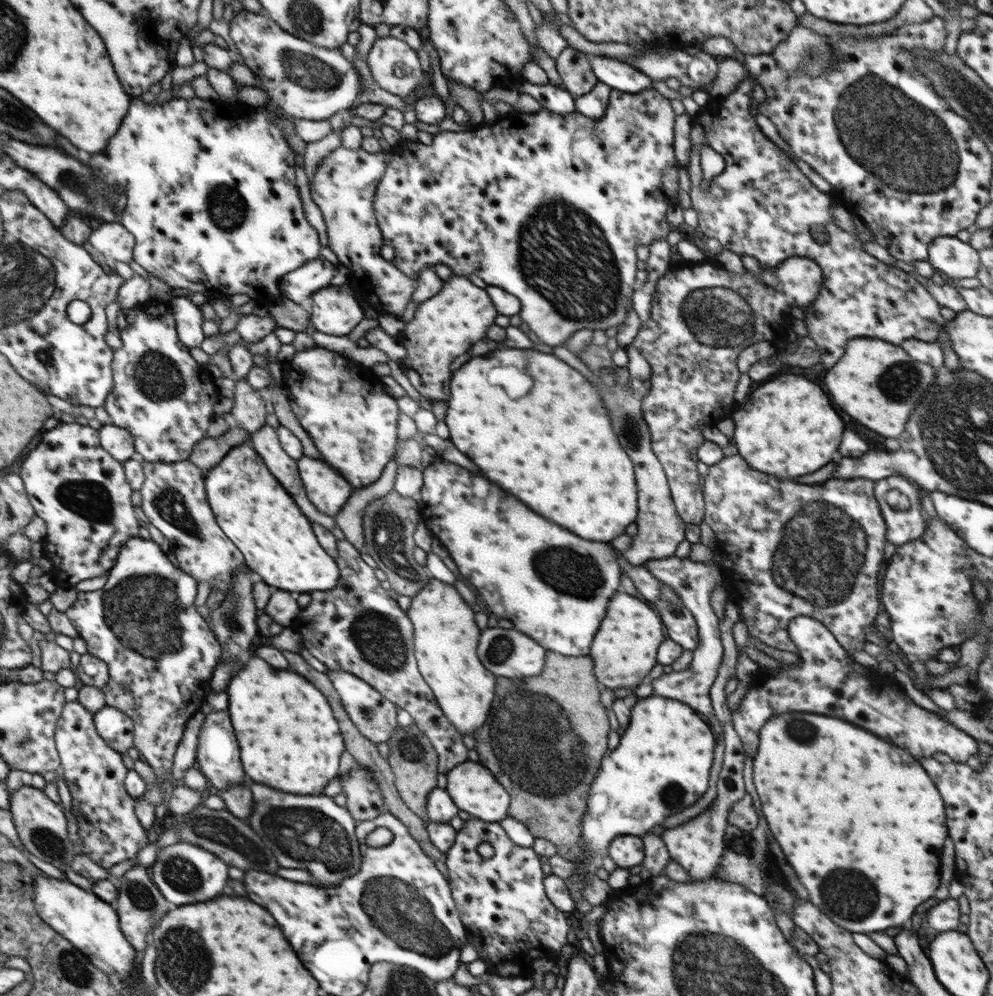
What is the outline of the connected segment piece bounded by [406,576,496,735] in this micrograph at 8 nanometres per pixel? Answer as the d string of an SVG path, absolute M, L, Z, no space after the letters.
M430 577L426 586L423 586L412 598L406 611L413 626L413 649L417 658L417 667L424 677L424 682L430 686L430 690L440 705L444 716L463 735L472 735L480 729L487 720L490 706L494 700L494 674L490 674L478 660L476 648L480 640L480 628L474 622L472 608L462 600L462 596L454 585L439 581Z

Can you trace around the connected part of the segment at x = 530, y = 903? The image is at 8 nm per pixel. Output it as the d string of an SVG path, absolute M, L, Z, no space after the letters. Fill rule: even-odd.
M475 818L466 821L463 828L456 832L454 844L445 855L451 895L466 929L467 940L476 948L479 958L486 961L492 974L504 978L526 978L532 976L532 963L536 959L557 961L562 946L571 941L571 916L558 910L547 897L541 855L536 854L532 847L514 844L500 824ZM482 842L488 842L494 847L492 857L486 859L478 853L476 849Z

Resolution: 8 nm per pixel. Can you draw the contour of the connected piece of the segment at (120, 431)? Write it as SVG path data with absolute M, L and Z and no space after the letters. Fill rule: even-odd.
M108 424L103 425L98 434L101 447L109 451L112 458L123 463L132 459L135 452L135 444L131 432L114 424Z

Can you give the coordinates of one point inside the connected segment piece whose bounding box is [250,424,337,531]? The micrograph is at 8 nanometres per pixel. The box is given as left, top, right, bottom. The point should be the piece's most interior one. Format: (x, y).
(266, 442)

